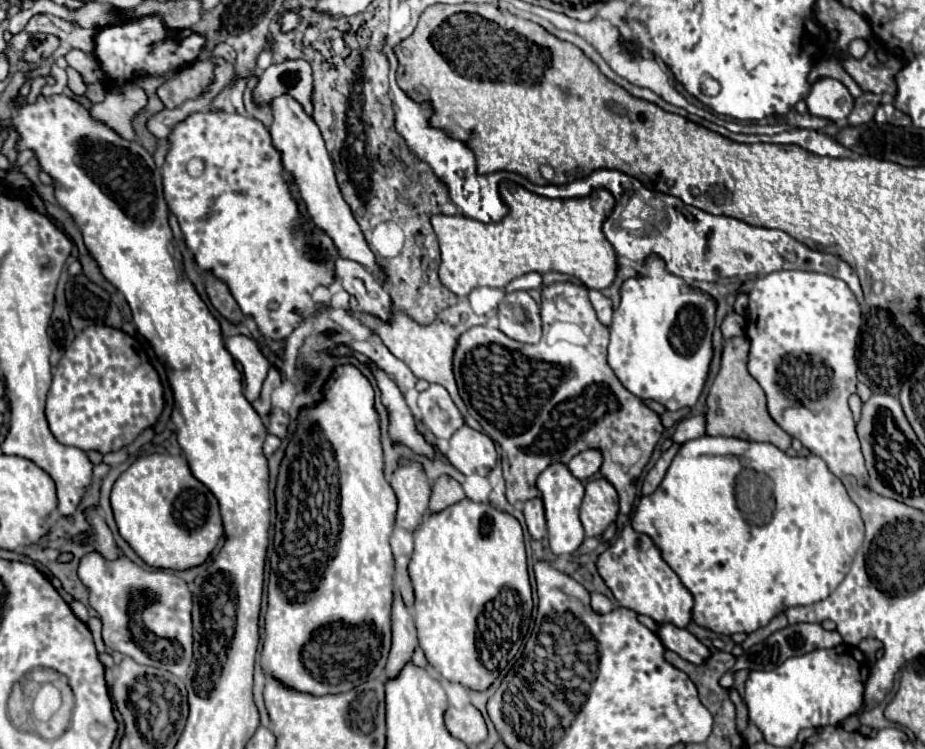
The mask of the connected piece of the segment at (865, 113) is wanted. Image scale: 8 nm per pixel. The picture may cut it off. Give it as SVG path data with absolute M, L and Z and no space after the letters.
M866 92L860 98L856 98L854 108L852 108L850 116L848 116L848 124L850 126L860 126L860 124L870 122L874 118L874 112L876 112L880 100L882 100L882 96L872 94L872 92Z

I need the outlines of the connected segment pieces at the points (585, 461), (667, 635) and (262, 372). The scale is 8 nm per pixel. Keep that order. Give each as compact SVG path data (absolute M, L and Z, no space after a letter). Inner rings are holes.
M584 450L568 462L568 470L578 480L588 480L600 470L600 464L602 464L602 454L598 450Z
M664 624L664 626L660 626L658 636L668 650L676 652L680 658L684 658L692 664L704 664L710 658L710 650L688 630L676 628L672 624Z
M242 334L228 338L226 348L234 356L234 360L238 360L242 364L244 376L246 376L244 396L248 398L248 402L254 402L260 396L262 382L266 380L270 362L264 358L258 344L252 338L242 336Z

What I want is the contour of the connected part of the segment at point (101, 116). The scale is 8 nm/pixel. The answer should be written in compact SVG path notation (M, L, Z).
M124 82L122 86L110 88L106 92L106 100L94 104L90 108L90 116L98 122L104 122L118 136L126 140L134 140L136 134L132 130L132 118L146 106L146 94L134 82Z

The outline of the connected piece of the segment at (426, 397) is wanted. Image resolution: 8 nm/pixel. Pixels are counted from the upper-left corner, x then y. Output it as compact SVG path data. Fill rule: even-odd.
M430 384L430 388L418 396L418 408L420 420L436 438L448 440L458 428L464 426L460 410L452 402L446 388L440 388L440 384Z

